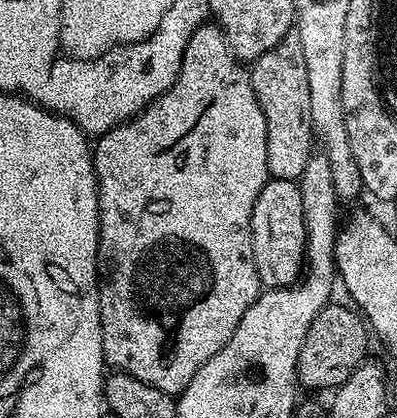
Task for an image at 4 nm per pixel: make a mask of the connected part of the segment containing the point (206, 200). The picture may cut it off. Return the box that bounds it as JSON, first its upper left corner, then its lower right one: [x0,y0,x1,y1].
[93,23,271,395]

